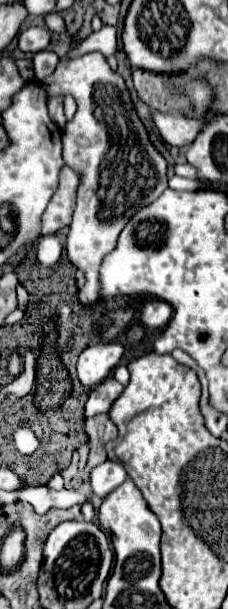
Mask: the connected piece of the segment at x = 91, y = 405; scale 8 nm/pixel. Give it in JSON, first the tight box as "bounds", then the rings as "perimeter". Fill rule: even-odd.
{"bounds":[86,376,122,416],"perimeter":[[[108,376],[106,380],[102,380],[88,396],[86,402],[86,416],[96,416],[96,414],[106,414],[110,410],[110,404],[114,402],[114,398],[118,398],[118,394],[122,392],[122,384],[118,380],[114,380],[112,376]]]}

